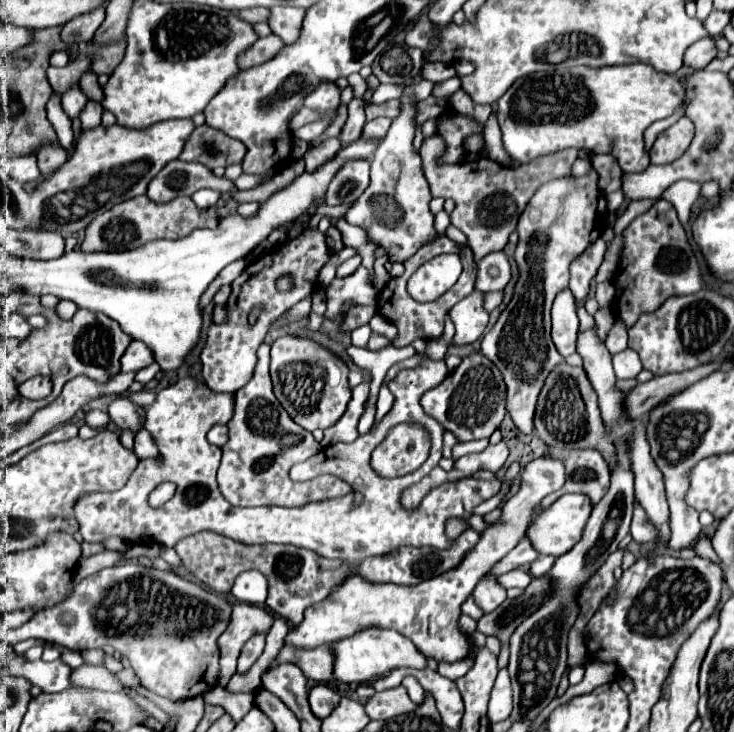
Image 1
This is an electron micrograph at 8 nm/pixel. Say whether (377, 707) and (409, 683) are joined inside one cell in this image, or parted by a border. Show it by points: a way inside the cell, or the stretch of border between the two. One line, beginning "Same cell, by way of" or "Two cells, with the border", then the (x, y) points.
Two cells, with the border (401, 685), (404, 685), (404, 688), (408, 691), (410, 700), (417, 705)

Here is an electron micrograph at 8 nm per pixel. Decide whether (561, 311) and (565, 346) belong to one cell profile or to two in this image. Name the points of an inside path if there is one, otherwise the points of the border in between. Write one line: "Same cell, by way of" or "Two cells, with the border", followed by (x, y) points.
Same cell, by way of (563, 329)

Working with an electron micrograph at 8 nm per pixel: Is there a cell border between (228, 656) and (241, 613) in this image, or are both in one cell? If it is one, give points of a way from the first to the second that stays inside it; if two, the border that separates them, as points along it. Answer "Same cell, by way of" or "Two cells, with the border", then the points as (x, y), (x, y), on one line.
Same cell, by way of (239, 635)

